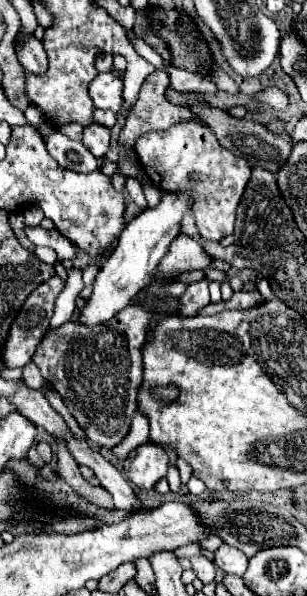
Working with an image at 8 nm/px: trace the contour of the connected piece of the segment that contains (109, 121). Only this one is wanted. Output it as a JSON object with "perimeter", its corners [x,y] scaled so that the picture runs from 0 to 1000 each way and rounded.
{"perimeter":[[[313,185],[306,191],[306,201],[345,215],[365,215],[378,208],[378,191],[358,188],[358,185]]]}

